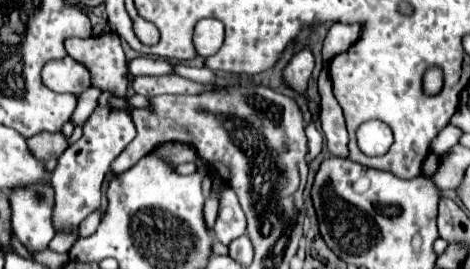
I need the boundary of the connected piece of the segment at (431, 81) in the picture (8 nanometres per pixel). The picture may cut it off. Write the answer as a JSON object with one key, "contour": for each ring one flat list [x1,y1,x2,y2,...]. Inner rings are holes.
{"contour":[[429,67,425,71,425,75,423,75,423,93,433,97,433,95,437,95,441,91,443,83,444,74,442,70,437,67]]}

